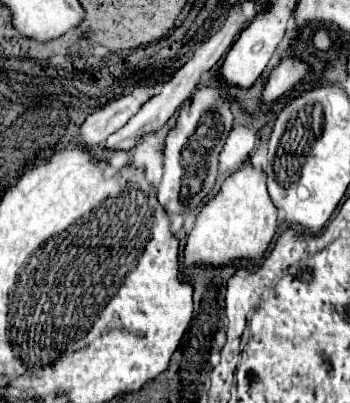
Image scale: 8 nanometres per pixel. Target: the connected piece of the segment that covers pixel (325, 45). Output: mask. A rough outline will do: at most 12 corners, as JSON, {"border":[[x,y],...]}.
{"border":[[326,29],[316,31],[312,41],[316,49],[328,51],[332,39]]}

